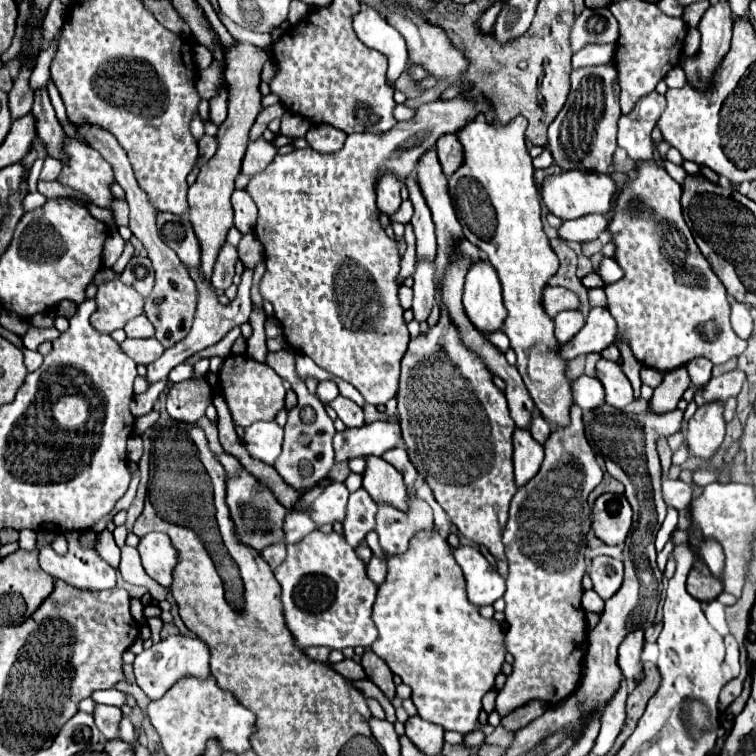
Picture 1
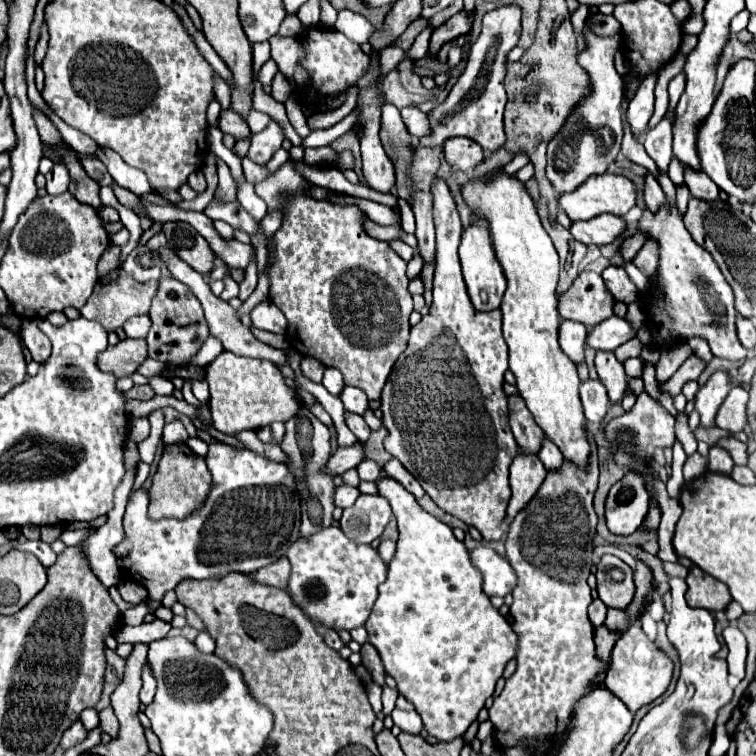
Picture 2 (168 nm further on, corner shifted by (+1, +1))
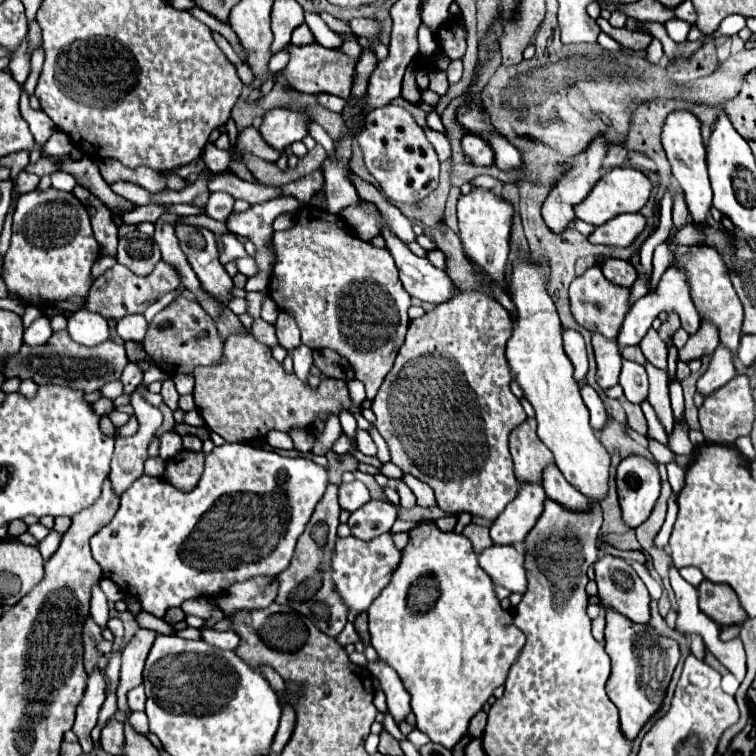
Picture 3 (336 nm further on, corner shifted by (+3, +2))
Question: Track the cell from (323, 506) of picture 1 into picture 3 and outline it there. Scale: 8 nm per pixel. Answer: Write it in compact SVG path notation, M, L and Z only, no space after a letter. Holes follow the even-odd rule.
M351 481L351 483L341 483L339 485L339 505L347 511L359 509L369 499L371 499L369 491L361 481Z

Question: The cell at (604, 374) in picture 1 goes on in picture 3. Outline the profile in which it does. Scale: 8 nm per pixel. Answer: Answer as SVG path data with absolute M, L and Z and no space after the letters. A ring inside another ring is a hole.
M593 335L593 351L597 359L597 383L603 389L615 387L619 383L619 371L621 371L621 353L615 341L605 339L603 335Z

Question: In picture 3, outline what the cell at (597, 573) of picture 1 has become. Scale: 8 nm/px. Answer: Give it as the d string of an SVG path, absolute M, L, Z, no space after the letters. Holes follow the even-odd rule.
M613 555L595 563L595 581L599 585L599 605L613 607L635 623L649 621L649 593L633 567Z

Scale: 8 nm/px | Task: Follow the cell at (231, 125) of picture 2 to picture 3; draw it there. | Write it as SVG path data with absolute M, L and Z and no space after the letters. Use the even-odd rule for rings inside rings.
M245 127L239 131L239 137L237 137L237 145L235 145L235 153L241 157L243 153L251 153L259 159L265 159L265 161L277 161L279 159L279 151L275 151L273 147L269 147L263 139L261 139L261 133L253 127Z

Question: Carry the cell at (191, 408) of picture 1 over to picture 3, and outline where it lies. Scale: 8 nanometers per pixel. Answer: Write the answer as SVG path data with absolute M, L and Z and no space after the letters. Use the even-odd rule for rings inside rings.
M167 431L161 435L161 447L159 447L159 455L161 459L171 459L175 453L179 453L183 449L181 445L181 435L175 431Z

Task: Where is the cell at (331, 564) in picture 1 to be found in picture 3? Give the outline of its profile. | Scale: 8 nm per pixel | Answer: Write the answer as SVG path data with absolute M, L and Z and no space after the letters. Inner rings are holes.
M383 533L371 541L361 541L355 537L337 537L331 555L331 579L343 603L353 613L363 613L369 609L373 599L391 581L393 571L401 561L401 551L395 549L391 533Z

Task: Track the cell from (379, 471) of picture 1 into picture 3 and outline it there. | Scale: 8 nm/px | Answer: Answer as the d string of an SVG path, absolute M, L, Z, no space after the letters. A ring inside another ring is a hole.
M431 519L419 521L409 531L409 543L401 551L401 563L393 573L391 583L371 603L367 613L371 645L375 647L379 659L397 671L405 689L409 691L411 709L417 717L417 729L429 735L431 741L441 743L447 749L453 749L453 745L467 733L471 717L479 713L493 691L505 683L509 667L515 663L521 647L525 645L525 635L513 625L511 613L501 609L499 599L493 591L493 583L489 575L485 575L485 571L479 567L469 539L453 531L439 531ZM409 601L415 607L427 607L431 603L433 605L427 607L427 611L421 611L413 609Z

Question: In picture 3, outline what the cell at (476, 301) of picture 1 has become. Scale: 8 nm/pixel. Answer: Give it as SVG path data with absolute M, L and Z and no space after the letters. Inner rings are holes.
M473 189L469 195L459 197L457 203L457 217L459 217L459 239L463 243L465 255L475 267L475 275L481 279L481 287L499 301L507 311L513 311L513 303L505 291L507 277L507 255L509 255L509 233L511 233L511 215L513 207L505 203L501 197L497 197L493 191L487 189Z

